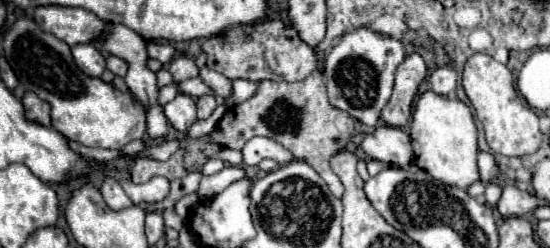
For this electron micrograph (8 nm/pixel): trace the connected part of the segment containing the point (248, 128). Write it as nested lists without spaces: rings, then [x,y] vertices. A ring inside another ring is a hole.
[[[316,69],[298,83],[260,81],[258,91],[248,101],[234,105],[234,111],[228,109],[224,117],[218,121],[218,125],[208,133],[208,137],[212,143],[228,149],[242,149],[244,143],[256,135],[268,137],[286,147],[294,155],[294,159],[306,161],[326,181],[328,189],[336,197],[342,197],[344,187],[336,177],[336,173],[330,169],[328,161],[334,153],[346,147],[352,133],[354,133],[354,119],[348,113],[330,107],[326,97],[324,77]],[[296,111],[298,111],[298,121],[296,121]]]

